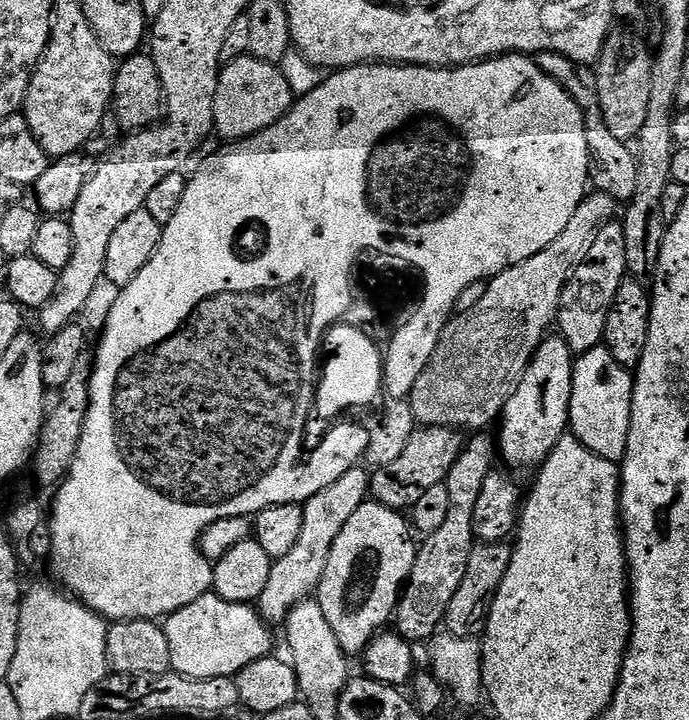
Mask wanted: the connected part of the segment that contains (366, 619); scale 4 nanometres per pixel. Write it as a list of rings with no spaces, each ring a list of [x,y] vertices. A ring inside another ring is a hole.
[[[366,502],[362,506],[358,506],[358,510],[354,510],[354,515],[350,517],[350,522],[346,522],[346,526],[342,526],[342,534],[338,534],[338,538],[334,538],[334,546],[330,546],[330,558],[326,558],[326,570],[322,574],[320,579],[320,586],[318,589],[318,599],[322,606],[322,614],[326,614],[326,622],[330,622],[330,630],[334,630],[334,638],[338,638],[338,646],[342,646],[342,650],[349,654],[360,654],[363,653],[364,649],[367,648],[369,642],[374,637],[380,635],[381,632],[385,631],[386,625],[384,624],[393,619],[396,604],[400,601],[400,594],[405,584],[408,583],[408,575],[412,573],[412,567],[416,561],[416,549],[418,547],[417,541],[412,541],[414,537],[413,529],[410,527],[409,521],[404,520],[399,511],[395,508],[388,508],[384,504],[377,504],[375,502]]]

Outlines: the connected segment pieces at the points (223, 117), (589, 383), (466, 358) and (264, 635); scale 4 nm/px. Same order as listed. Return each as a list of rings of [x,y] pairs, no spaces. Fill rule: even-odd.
[[[239,56],[234,62],[223,65],[218,78],[218,90],[214,94],[214,132],[224,142],[239,142],[250,136],[258,136],[262,130],[274,126],[292,108],[294,97],[290,86],[286,86],[286,78],[282,78],[279,67],[267,64],[253,56]]]
[[[601,346],[577,355],[572,365],[572,393],[570,394],[570,414],[568,422],[571,435],[586,446],[598,458],[606,458],[611,464],[619,465],[626,454],[628,435],[630,434],[630,414],[632,413],[632,381],[633,373],[614,362],[614,354],[610,354],[607,346]]]
[[[589,191],[578,210],[574,210],[566,230],[546,250],[491,277],[485,296],[470,310],[456,312],[449,319],[426,370],[418,374],[418,382],[412,387],[410,403],[417,425],[484,430],[489,427],[487,424],[499,421],[533,354],[555,325],[566,282],[590,254],[598,230],[603,224],[613,223],[616,208],[618,212],[614,198]]]
[[[209,594],[182,606],[162,624],[166,642],[170,642],[172,671],[180,676],[198,678],[235,677],[250,662],[260,660],[273,651],[269,625],[252,604],[226,602]]]

